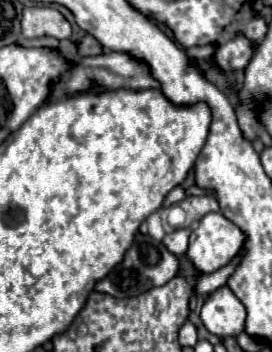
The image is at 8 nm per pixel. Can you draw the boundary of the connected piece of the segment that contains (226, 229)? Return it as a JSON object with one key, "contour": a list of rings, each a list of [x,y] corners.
{"contour":[[[212,212],[202,216],[198,228],[192,230],[186,256],[192,260],[196,276],[204,276],[226,266],[240,252],[242,242],[240,228],[220,212]]]}

